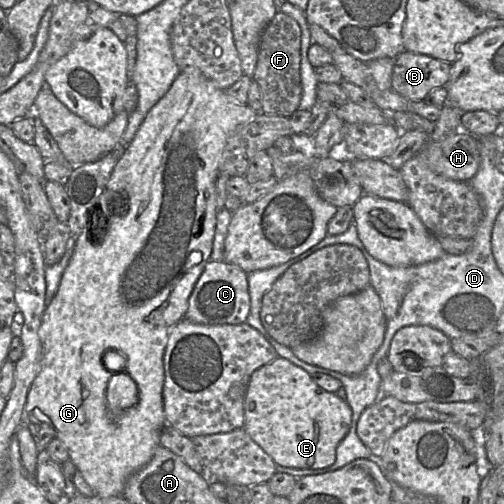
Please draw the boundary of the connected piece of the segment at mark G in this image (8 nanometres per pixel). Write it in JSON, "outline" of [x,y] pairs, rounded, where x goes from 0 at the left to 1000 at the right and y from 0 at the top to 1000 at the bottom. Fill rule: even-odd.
{"outline":[[[371,133],[363,137],[345,159],[335,181],[294,222],[268,272],[248,292],[210,365],[208,381],[200,387],[196,401],[173,433],[177,440],[187,440],[187,446],[179,450],[171,446],[167,458],[149,476],[147,500],[123,546],[113,579],[101,601],[87,615],[75,655],[73,742],[54,780],[44,817],[44,839],[67,841],[75,847],[91,841],[101,847],[109,859],[109,869],[115,869],[129,883],[137,901],[137,913],[143,915],[151,931],[185,970],[188,982],[198,986],[242,984],[252,950],[264,938],[284,929],[300,913],[310,889],[317,885],[319,855],[331,845],[323,806],[323,766],[327,756],[325,698],[337,659],[353,639],[367,631],[375,589],[411,520],[417,516],[429,448],[429,425],[433,421],[427,385],[431,355],[437,347],[435,321],[458,264],[474,248],[502,238],[514,226],[490,204],[472,204],[448,185],[448,179],[425,169],[389,135]],[[236,704],[244,706],[244,732],[216,734],[216,712],[228,716]],[[244,736],[254,740],[268,756],[276,776],[276,792],[266,806],[234,815],[236,819],[222,819],[214,812],[210,770],[218,750]]]}

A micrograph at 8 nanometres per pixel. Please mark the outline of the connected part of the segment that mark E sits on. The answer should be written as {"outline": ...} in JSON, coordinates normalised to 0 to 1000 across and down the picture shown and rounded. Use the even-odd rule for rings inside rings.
{"outline":[[[550,708],[498,744],[484,794],[484,851],[542,911],[548,923],[585,931],[639,931],[659,925],[667,891],[692,857],[698,813],[665,780],[633,768],[599,730]]]}

